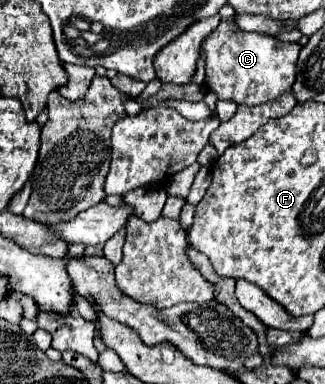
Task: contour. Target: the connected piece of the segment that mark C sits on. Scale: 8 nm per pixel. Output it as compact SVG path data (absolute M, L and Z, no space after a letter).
M228 19L228 21L222 21L218 25L218 29L206 39L204 51L206 51L206 79L204 79L204 83L206 83L206 87L210 87L218 95L218 99L230 99L230 101L236 101L238 105L264 105L264 103L280 97L282 93L290 91L294 85L296 61L298 61L298 53L300 53L298 43L280 43L272 35L246 33L236 27L234 19Z

